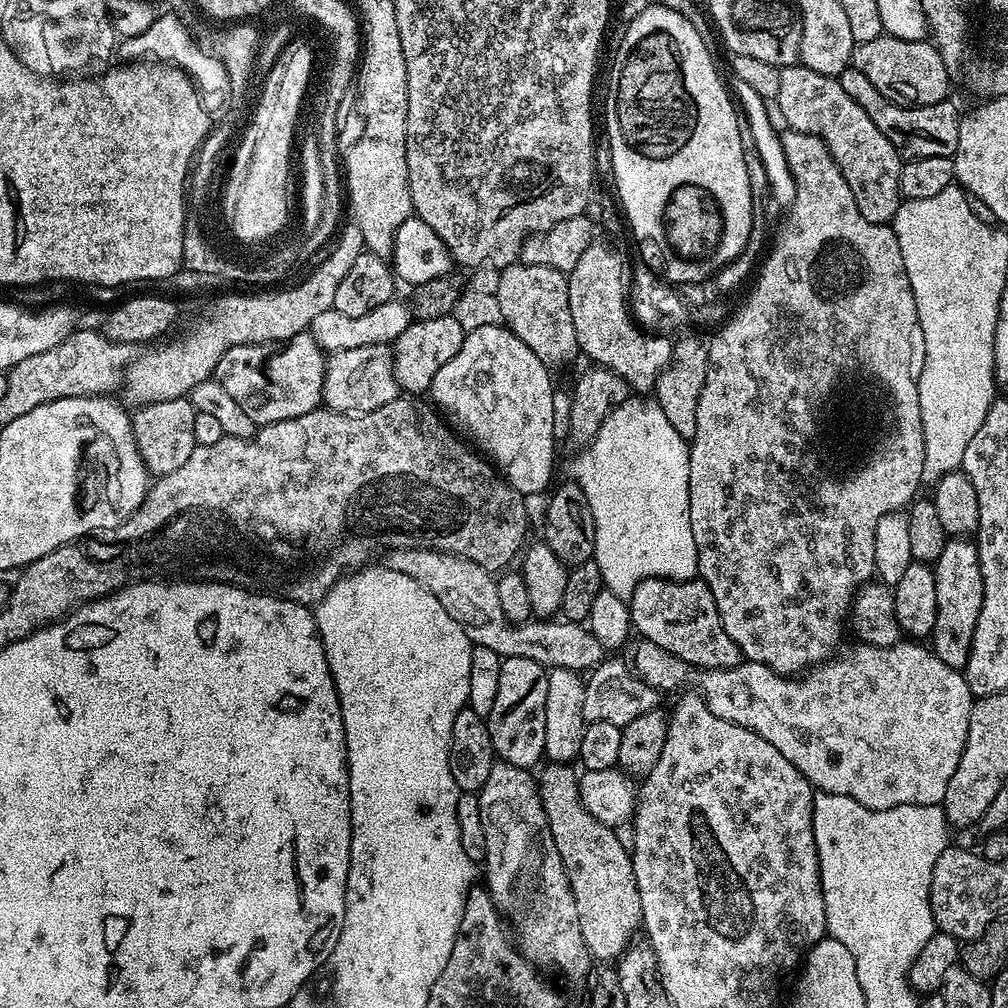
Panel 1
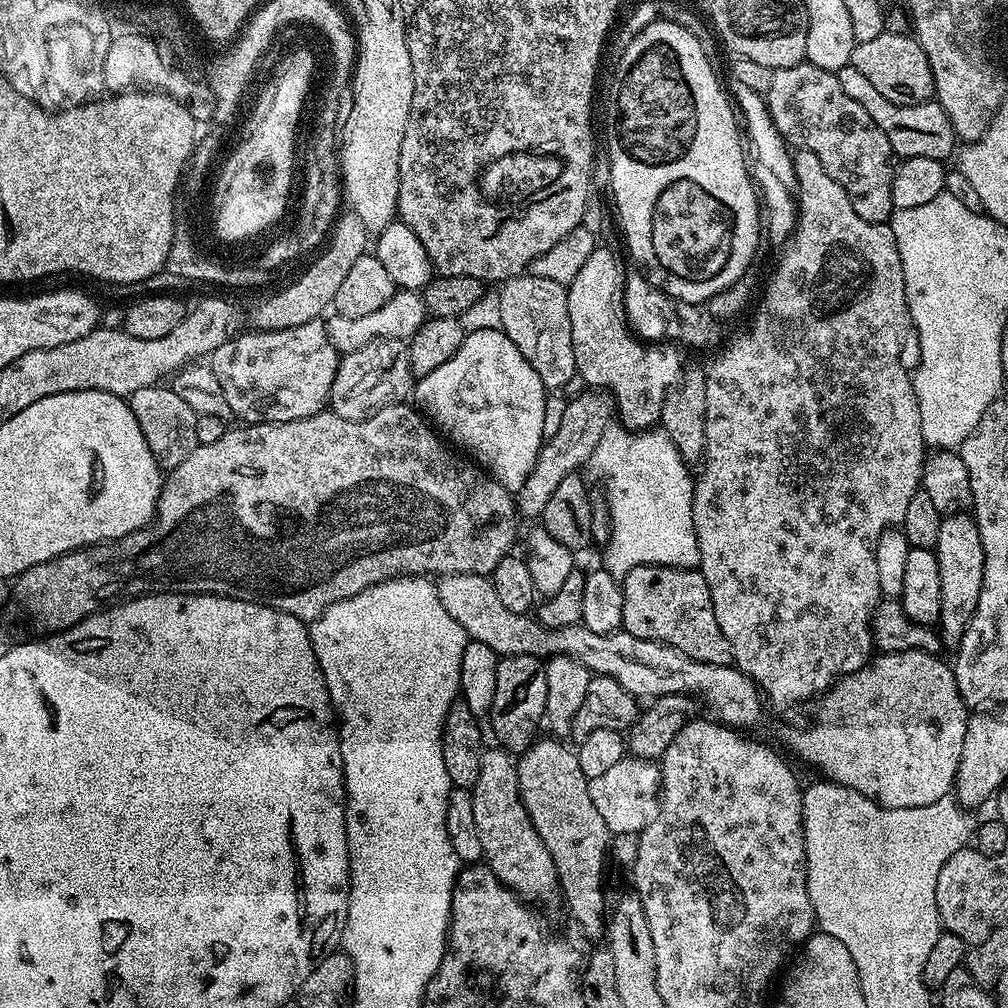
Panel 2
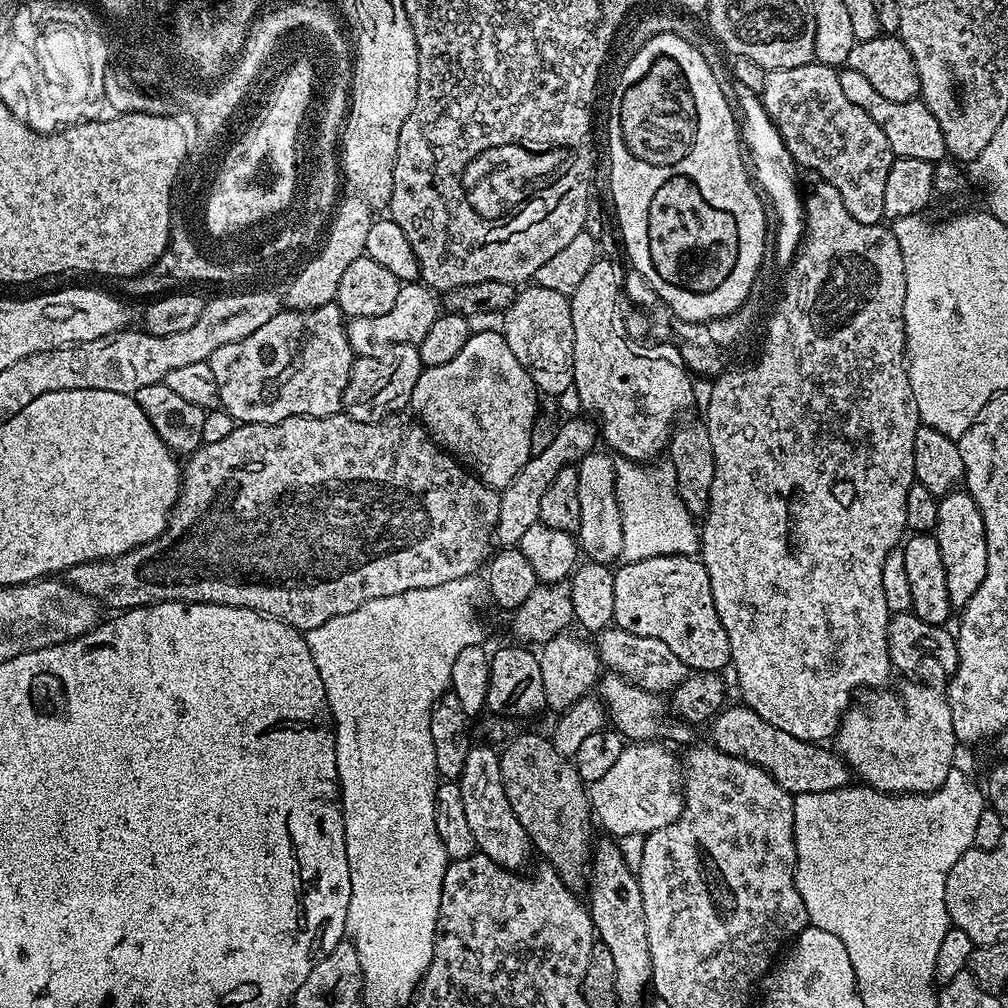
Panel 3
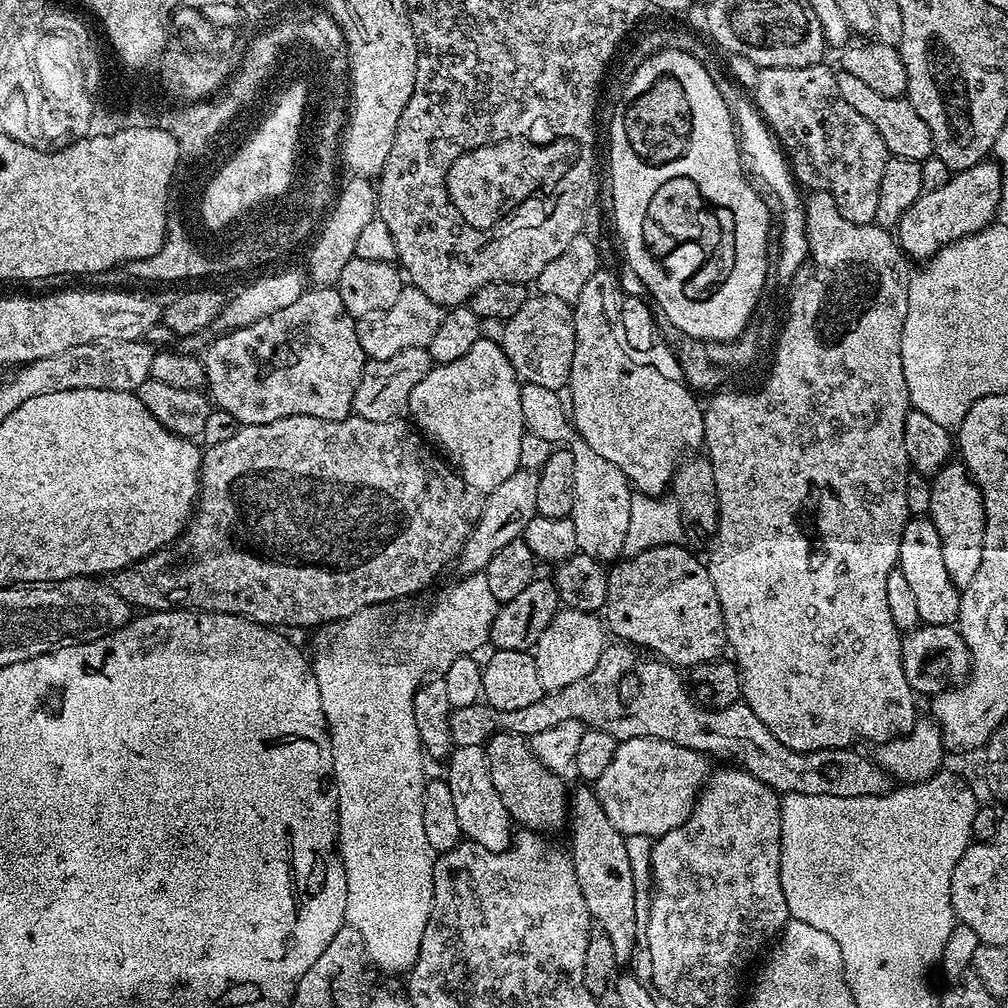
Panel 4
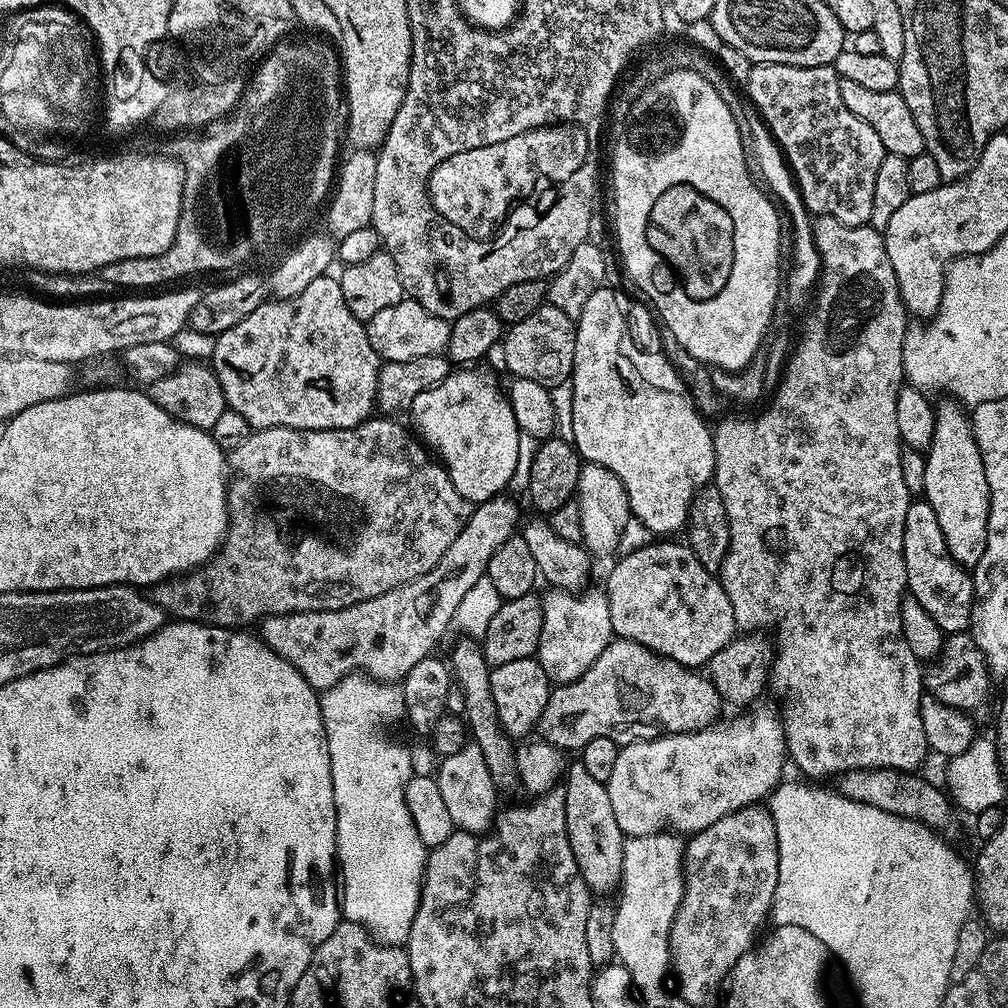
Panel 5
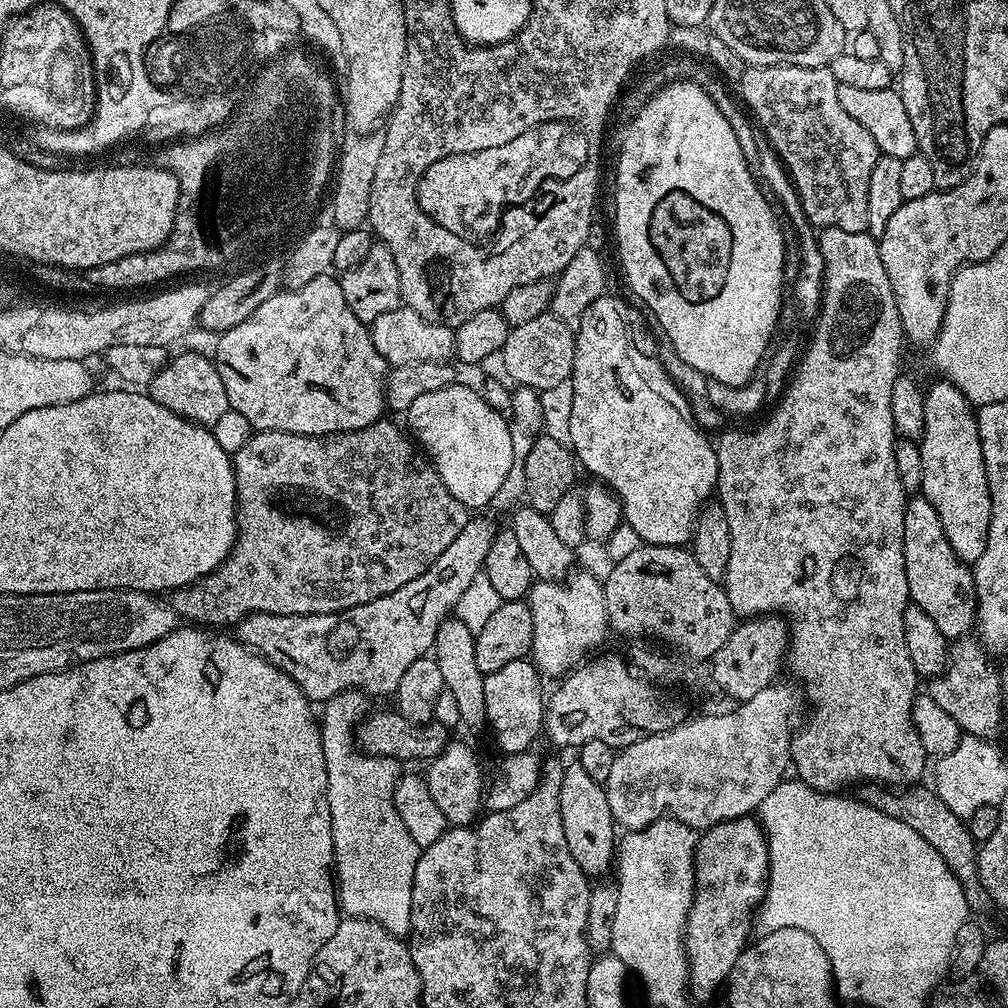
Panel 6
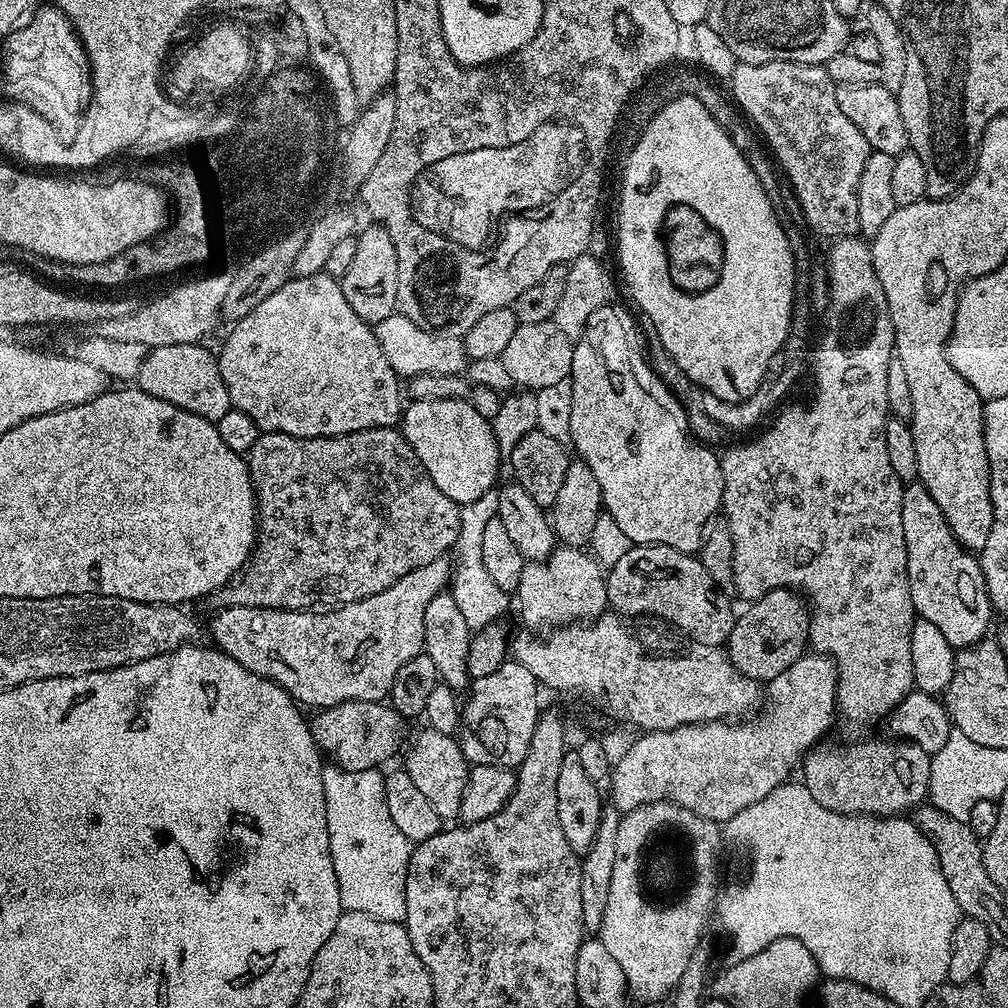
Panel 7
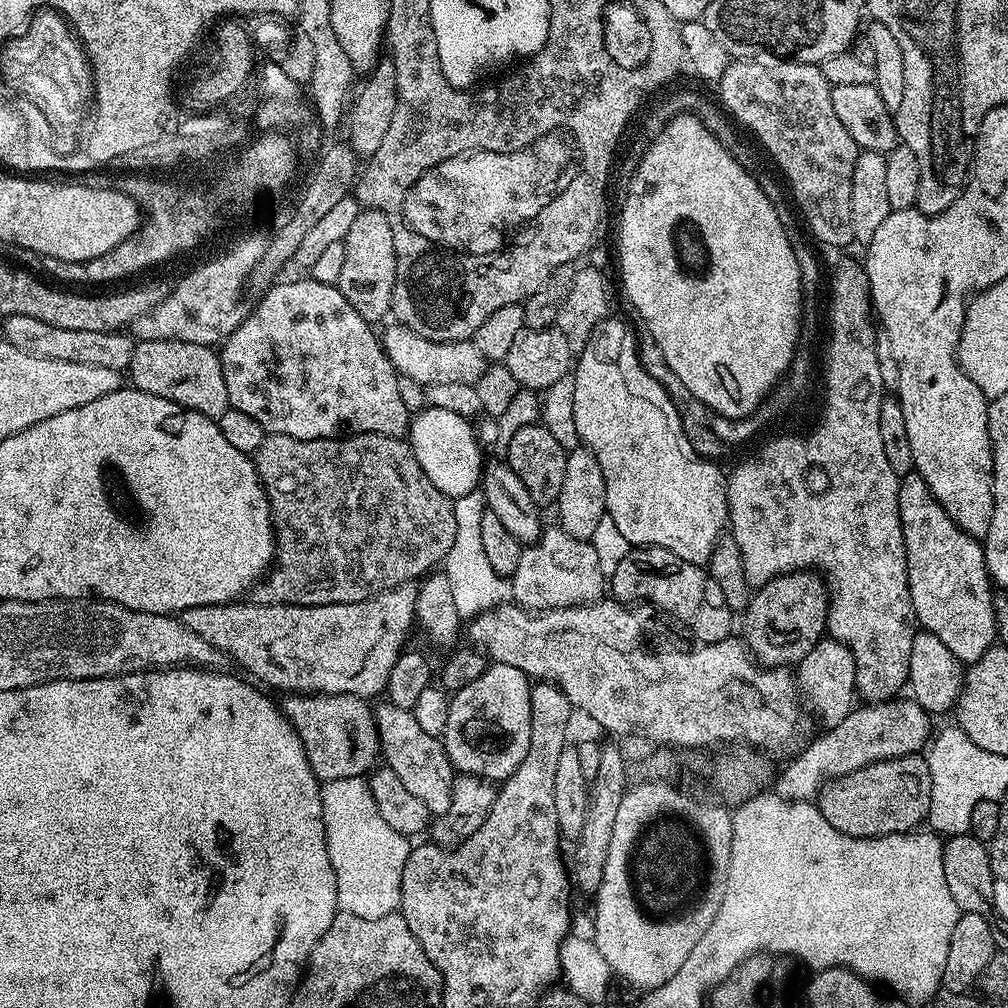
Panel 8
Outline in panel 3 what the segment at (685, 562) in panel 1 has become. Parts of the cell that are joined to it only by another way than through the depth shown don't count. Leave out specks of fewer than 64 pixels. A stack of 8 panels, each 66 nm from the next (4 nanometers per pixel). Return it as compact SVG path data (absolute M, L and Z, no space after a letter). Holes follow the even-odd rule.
M621 459L615 467L617 502L624 531L623 559L696 556L700 550L698 524L682 502L672 465L661 462L657 468L648 468L652 466Z

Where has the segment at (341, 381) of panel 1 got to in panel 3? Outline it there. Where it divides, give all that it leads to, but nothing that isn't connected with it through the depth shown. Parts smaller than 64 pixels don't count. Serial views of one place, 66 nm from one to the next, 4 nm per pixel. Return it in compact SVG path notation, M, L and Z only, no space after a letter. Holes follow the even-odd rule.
M393 344L377 355L353 359L350 378L344 391L343 415L358 422L373 424L385 416L407 409L411 405L414 386L421 371L420 349L414 344Z

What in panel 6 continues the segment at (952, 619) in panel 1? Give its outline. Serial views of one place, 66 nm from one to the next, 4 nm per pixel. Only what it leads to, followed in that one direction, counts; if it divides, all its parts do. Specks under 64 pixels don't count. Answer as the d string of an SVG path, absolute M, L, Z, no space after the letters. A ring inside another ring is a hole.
M943 378L937 381L924 392L924 434L918 441L922 458L920 492L930 502L930 506L934 506L934 514L938 514L938 522L942 522L942 534L946 534L946 542L950 542L950 550L954 550L963 564L975 566L978 558L982 558L982 550L986 550L992 517L992 499L986 478L986 462L982 458L976 412L972 403L953 384Z

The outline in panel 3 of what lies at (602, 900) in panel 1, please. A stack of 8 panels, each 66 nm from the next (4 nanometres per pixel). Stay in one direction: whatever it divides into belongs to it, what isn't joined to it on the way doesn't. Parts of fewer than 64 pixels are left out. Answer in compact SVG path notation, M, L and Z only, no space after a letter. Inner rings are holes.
M544 738L541 744L516 744L517 742L509 743L506 747L503 747L500 752L499 770L502 772L503 788L506 790L507 801L510 802L510 808L513 810L515 817L518 818L518 822L521 822L522 828L526 830L527 836L533 849L536 849L544 854L545 861L551 865L552 869L558 873L559 877L562 878L562 882L567 886L568 889L580 892L587 887L587 875L586 867L591 859L591 849L594 840L594 835L590 830L592 827L592 815L591 815L591 804L588 800L587 787L584 781L576 770L575 763L569 758L561 754L556 747L553 746L551 739Z

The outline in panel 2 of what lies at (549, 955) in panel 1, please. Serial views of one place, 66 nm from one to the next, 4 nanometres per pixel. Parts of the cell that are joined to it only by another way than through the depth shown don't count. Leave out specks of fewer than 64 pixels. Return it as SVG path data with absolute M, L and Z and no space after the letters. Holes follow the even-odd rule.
M488 746L481 752L478 778L470 789L474 825L481 839L483 859L488 869L521 900L537 905L548 904L552 899L557 899L560 887L554 860L543 845L526 806L520 801L519 786L516 784L517 761L512 756L508 757L503 747L500 748Z

